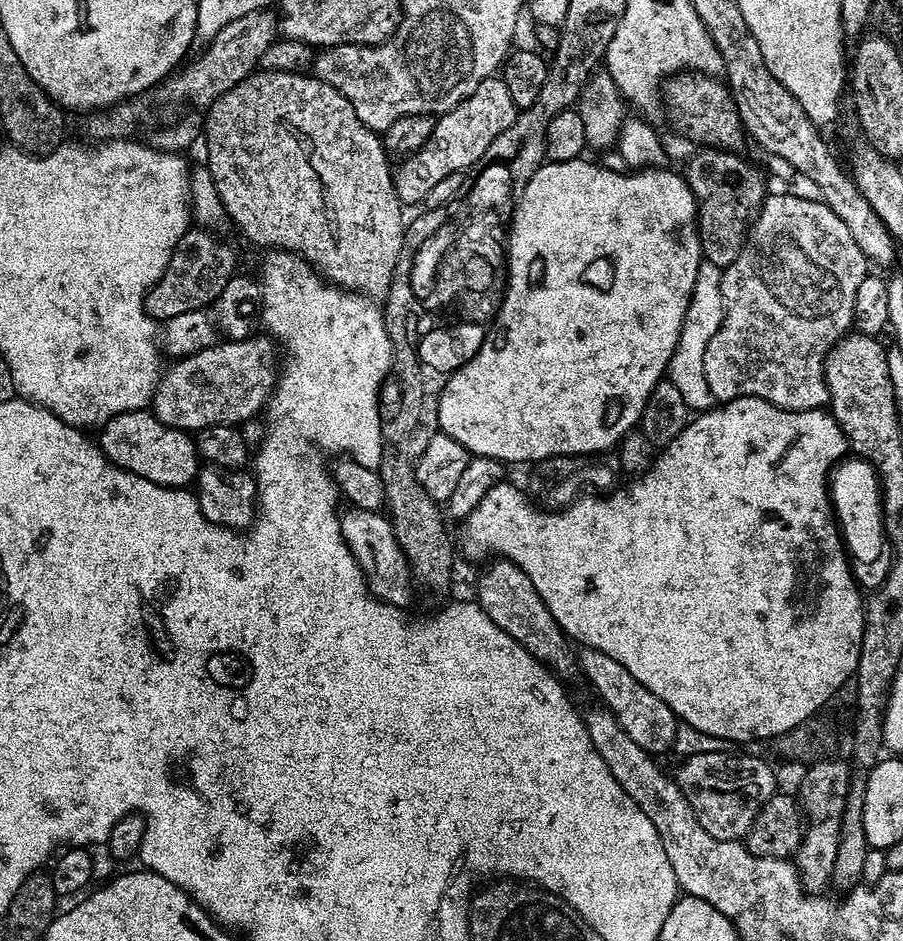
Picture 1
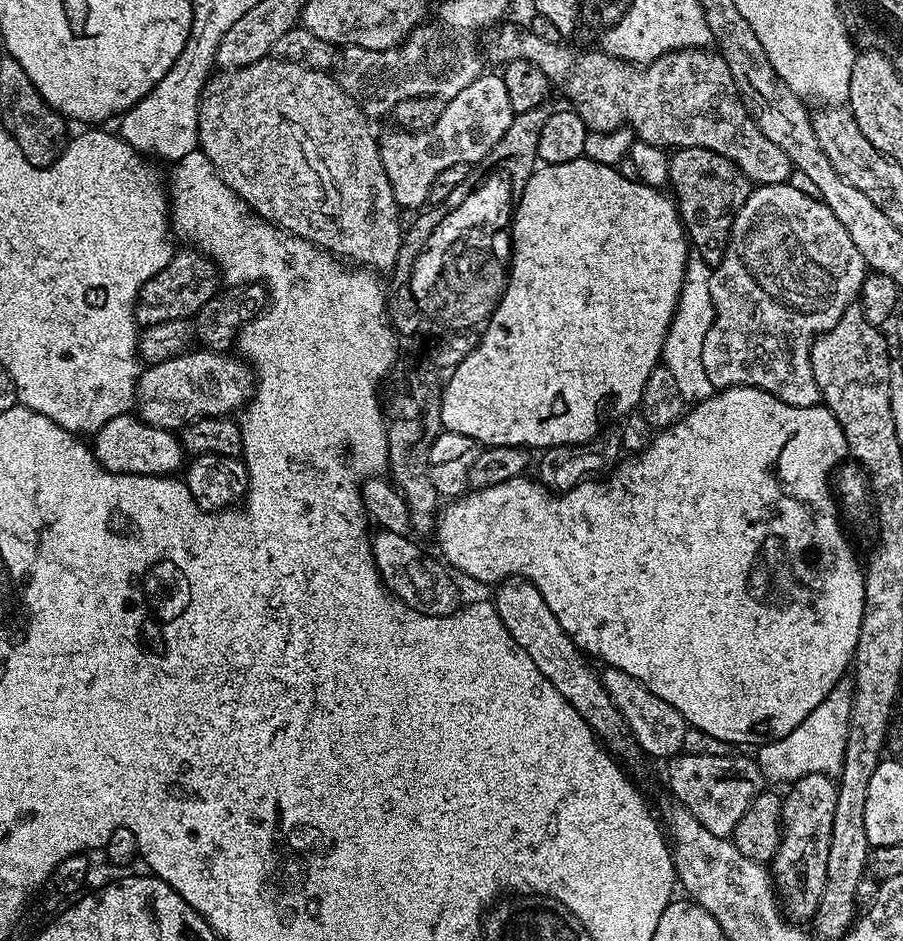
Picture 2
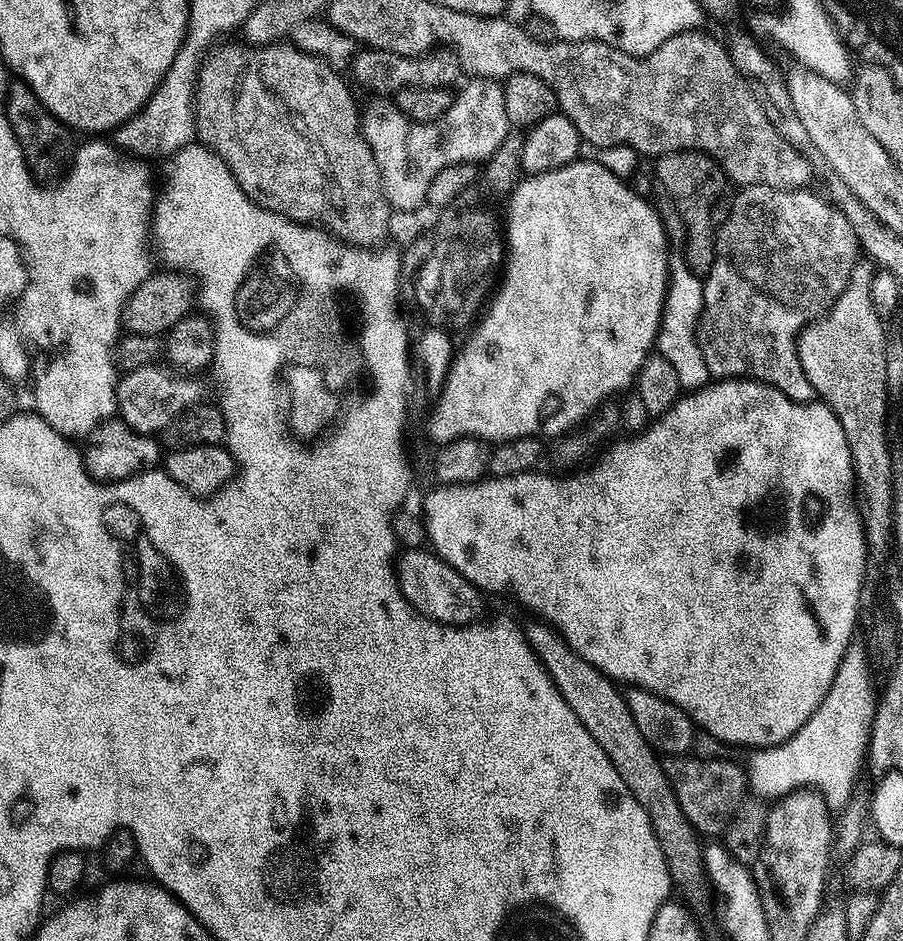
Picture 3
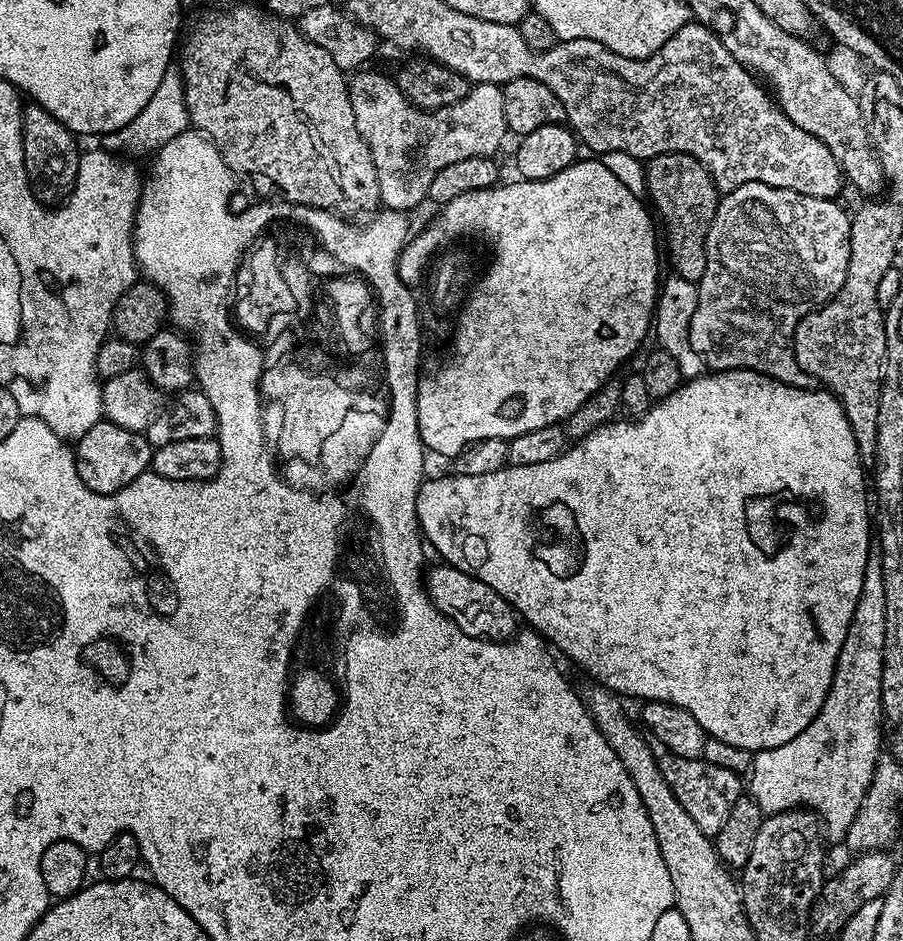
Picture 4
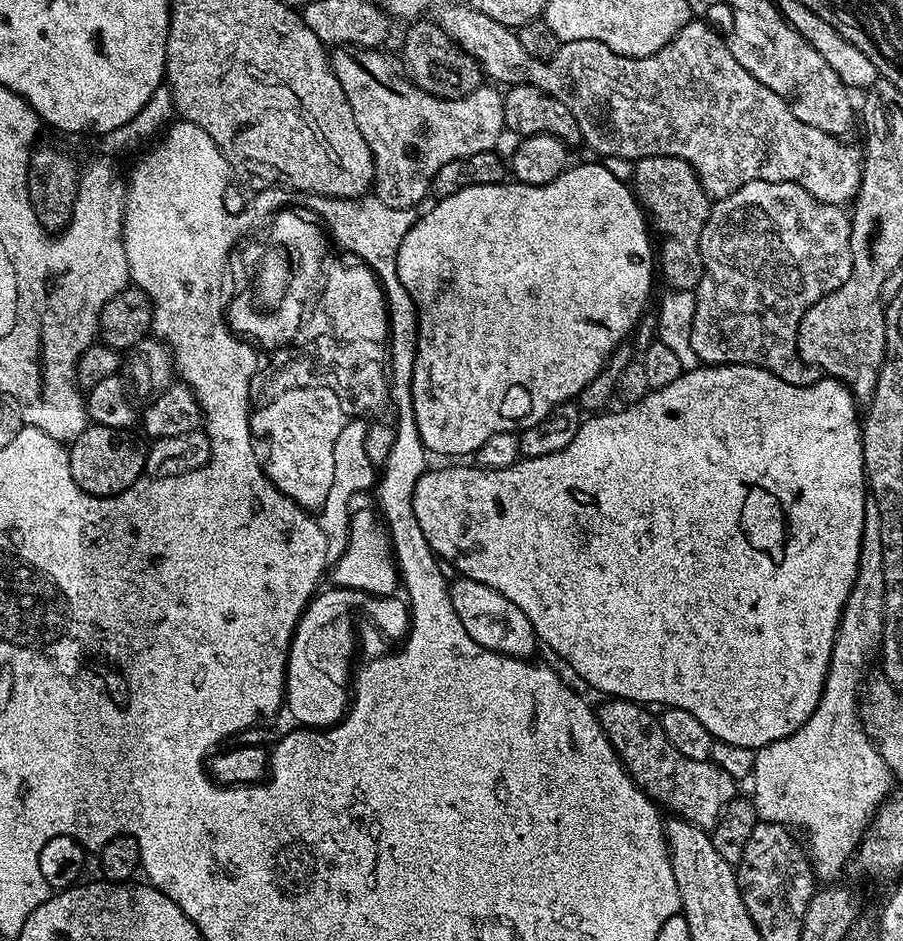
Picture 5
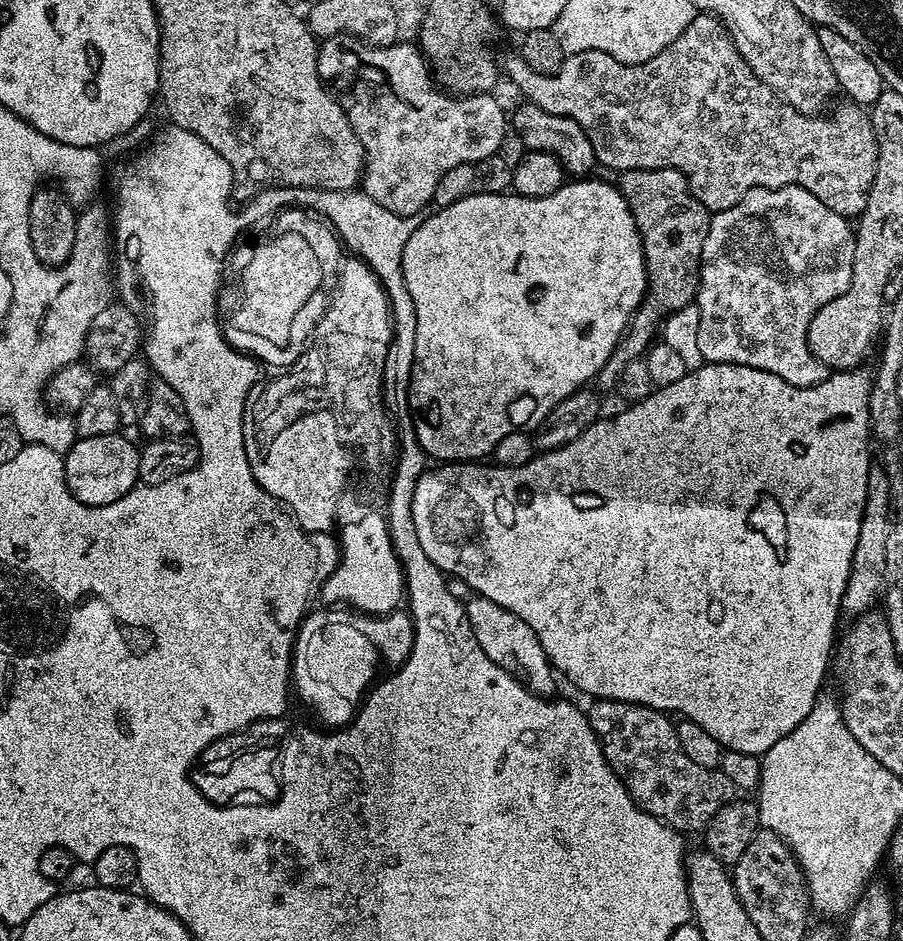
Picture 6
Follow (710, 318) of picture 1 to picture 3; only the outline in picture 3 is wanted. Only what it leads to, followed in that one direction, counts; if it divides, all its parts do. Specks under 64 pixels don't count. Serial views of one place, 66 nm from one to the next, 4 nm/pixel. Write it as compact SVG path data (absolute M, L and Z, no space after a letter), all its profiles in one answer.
M673 255L668 265L668 289L655 347L658 349L659 356L666 358L666 362L670 362L670 366L674 366L674 371L678 374L678 382L681 389L684 390L703 388L710 380L706 358L702 358L702 350L698 346L696 337L703 309L703 279L688 265L688 261L684 259L683 255Z

